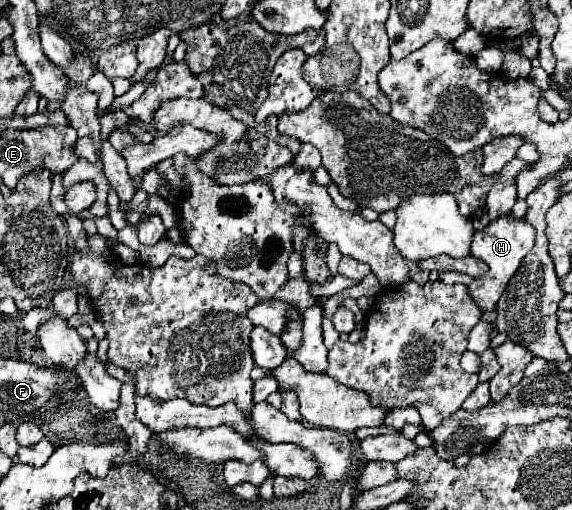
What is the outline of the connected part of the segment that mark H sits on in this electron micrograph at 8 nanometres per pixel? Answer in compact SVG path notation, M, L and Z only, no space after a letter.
M511 215L499 217L497 221L489 223L483 231L477 231L473 235L471 255L485 261L487 267L489 267L489 271L483 277L477 277L467 285L469 297L473 299L473 303L481 311L493 311L497 307L497 301L499 301L501 293L505 291L509 279L515 275L523 257L533 249L533 245L535 245L535 229L531 229L531 225L527 221L513 219Z

